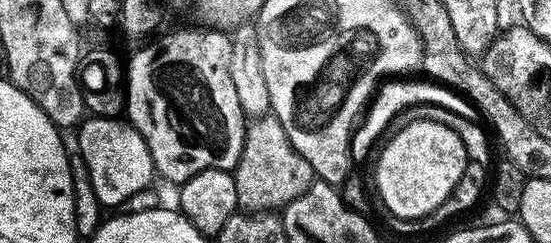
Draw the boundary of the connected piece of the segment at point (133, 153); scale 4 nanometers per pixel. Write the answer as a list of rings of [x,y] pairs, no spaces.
[[[88,117],[79,124],[78,153],[86,161],[94,193],[101,208],[119,208],[134,193],[145,190],[154,179],[150,149],[131,123],[120,117]]]

